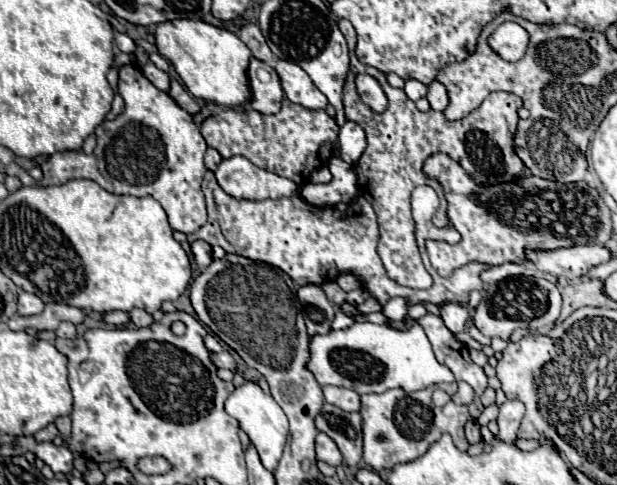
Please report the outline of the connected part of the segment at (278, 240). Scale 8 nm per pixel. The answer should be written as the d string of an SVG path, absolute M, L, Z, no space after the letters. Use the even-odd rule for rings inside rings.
M206 171L204 175L204 181L202 181L202 191L206 195L206 205L208 205L208 223L204 227L200 227L196 233L190 233L188 235L188 241L194 243L196 239L202 239L206 241L208 245L220 245L226 253L236 253L236 255L242 255L242 257L248 257L252 261L262 261L262 263L268 263L268 265L274 265L282 271L286 271L298 285L306 285L306 283L324 283L324 281L334 281L340 273L344 271L350 271L354 275L358 275L362 279L362 285L384 305L388 299L400 295L404 299L408 299L412 305L414 303L422 303L422 301L430 301L430 303L436 303L436 305L442 305L442 303L460 303L460 305L466 305L468 303L468 295L470 291L474 289L482 289L482 281L478 279L480 271L486 269L486 265L482 263L470 263L466 267L460 267L458 271L454 271L448 279L440 277L430 261L428 261L428 255L426 255L426 249L424 249L424 241L430 237L430 239L446 239L448 243L456 243L460 239L460 233L452 227L446 227L446 229L438 229L432 225L433 212L438 208L439 198L436 192L429 186L418 186L414 189L414 221L416 221L416 241L418 241L418 249L420 249L420 255L422 255L422 261L426 265L426 269L430 271L432 279L434 279L434 285L426 291L420 291L420 289L410 289L410 287L402 287L398 283L394 283L388 275L386 275L386 269L382 267L382 259L378 259L378 219L374 215L374 209L372 205L364 199L364 197L358 197L356 203L354 203L354 213L350 211L348 213L340 213L338 209L330 209L330 207L312 207L310 203L306 203L302 197L284 197L284 199L262 199L262 201L246 201L246 199L234 199L230 195L226 195L222 191L222 187L218 187L218 181L214 179L214 173L212 171Z

